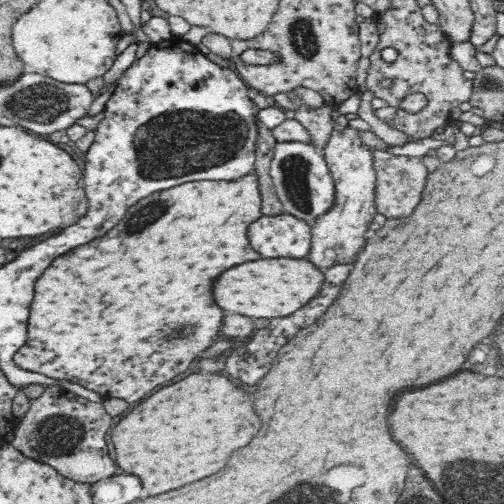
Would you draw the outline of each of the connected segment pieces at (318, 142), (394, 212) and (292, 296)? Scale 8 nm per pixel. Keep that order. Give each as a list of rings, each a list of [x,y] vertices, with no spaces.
[[[325,101],[320,106],[302,105],[294,110],[294,119],[302,122],[312,133],[315,146],[321,150],[326,138],[330,136],[330,130],[334,128],[334,114],[337,106],[330,105]]]
[[[370,147],[374,156],[375,171],[377,174],[375,190],[375,206],[377,214],[386,218],[402,218],[410,216],[416,204],[420,202],[420,196],[424,190],[428,178],[428,169],[422,161],[422,157],[412,157],[392,154],[388,151]]]
[[[266,258],[246,262],[218,278],[218,304],[224,310],[240,312],[250,318],[284,318],[314,300],[324,288],[325,270],[312,259]]]

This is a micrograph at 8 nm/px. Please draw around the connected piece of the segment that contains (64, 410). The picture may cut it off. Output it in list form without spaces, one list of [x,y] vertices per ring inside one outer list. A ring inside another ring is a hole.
[[[47,387],[42,396],[31,399],[28,411],[16,424],[11,441],[24,456],[50,465],[74,482],[94,484],[118,474],[117,463],[110,456],[112,416],[100,402],[92,402],[68,389]]]

